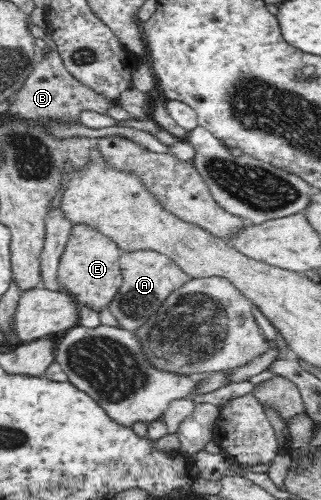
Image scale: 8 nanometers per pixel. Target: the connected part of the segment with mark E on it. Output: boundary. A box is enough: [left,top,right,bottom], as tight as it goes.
[57,223,124,314]

